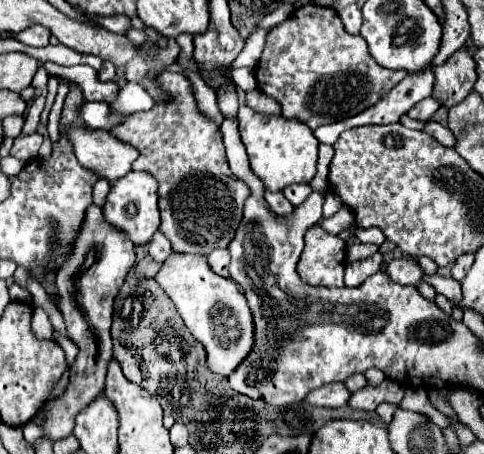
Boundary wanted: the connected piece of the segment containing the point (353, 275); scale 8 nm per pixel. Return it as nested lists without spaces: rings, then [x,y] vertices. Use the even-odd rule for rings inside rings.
[[[376,252],[374,256],[370,258],[364,258],[364,260],[358,260],[358,262],[348,262],[346,264],[346,276],[344,276],[344,282],[348,288],[354,288],[358,284],[362,284],[368,276],[376,274],[382,266],[382,254]]]

